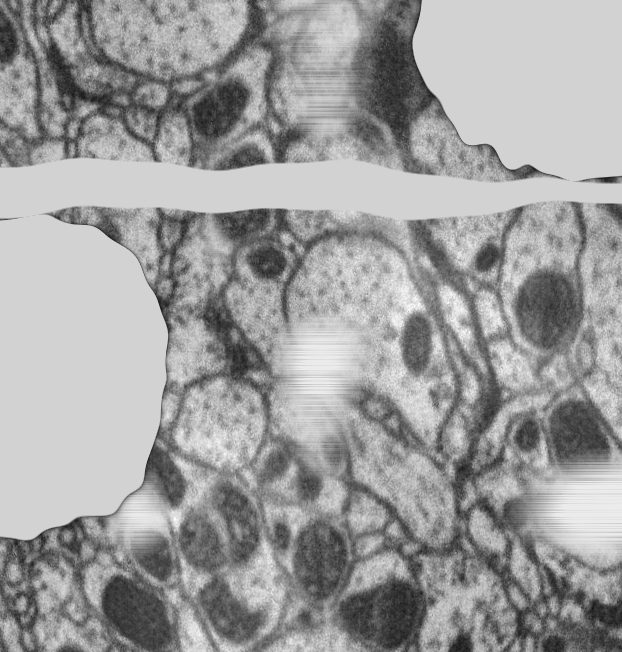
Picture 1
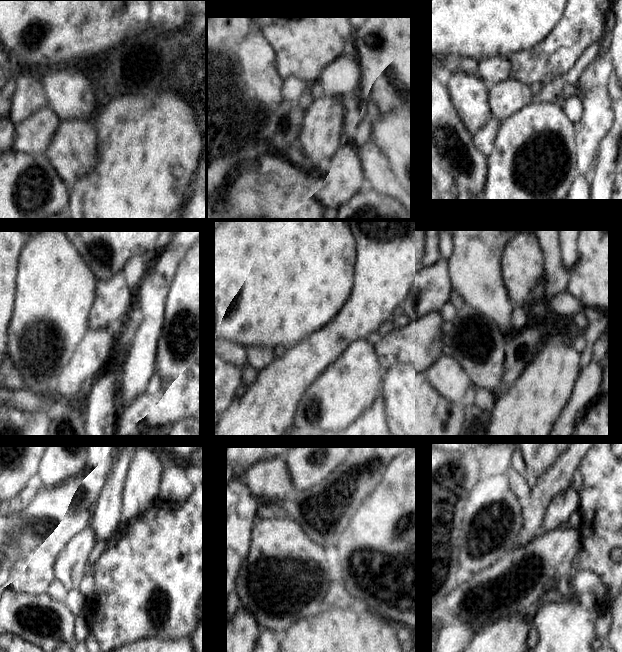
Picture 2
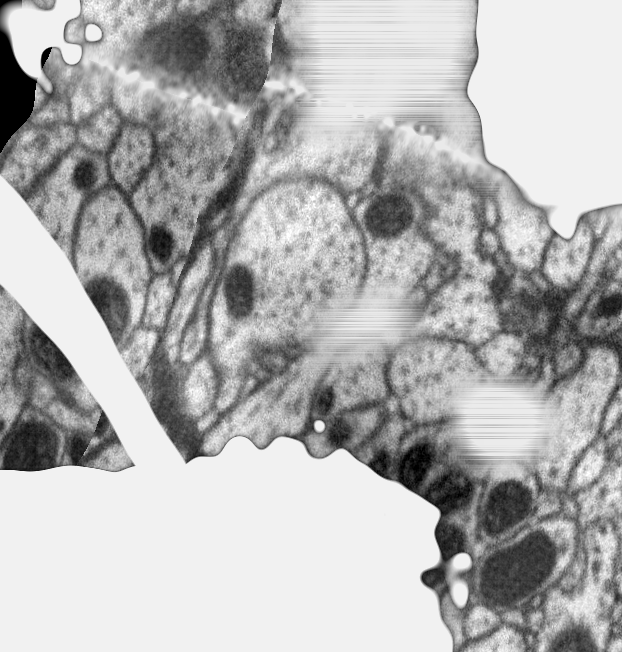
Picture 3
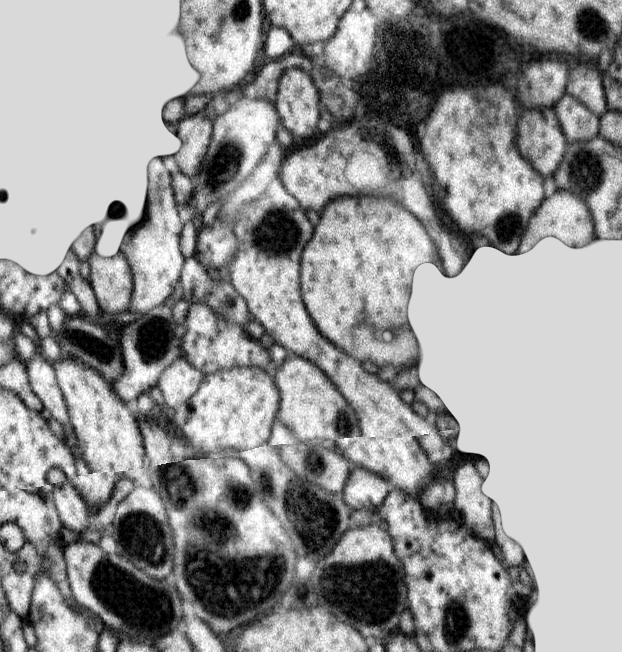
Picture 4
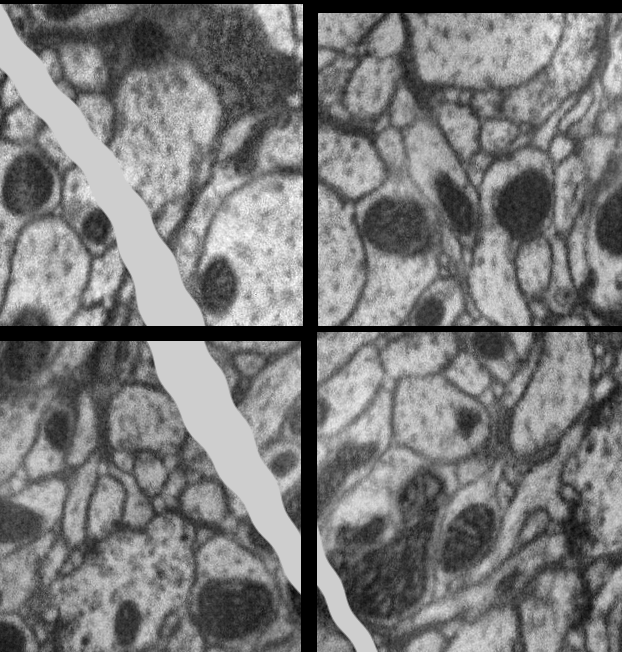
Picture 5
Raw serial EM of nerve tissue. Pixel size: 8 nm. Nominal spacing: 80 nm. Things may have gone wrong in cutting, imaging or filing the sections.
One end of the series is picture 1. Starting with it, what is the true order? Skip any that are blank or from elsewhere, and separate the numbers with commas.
1, 3, 4, 2, 5

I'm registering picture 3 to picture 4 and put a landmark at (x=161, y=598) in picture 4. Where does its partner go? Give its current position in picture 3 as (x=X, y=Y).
(x=484, y=567)

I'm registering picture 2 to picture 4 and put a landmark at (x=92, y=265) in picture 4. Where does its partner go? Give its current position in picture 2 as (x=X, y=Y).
(x=541, y=264)

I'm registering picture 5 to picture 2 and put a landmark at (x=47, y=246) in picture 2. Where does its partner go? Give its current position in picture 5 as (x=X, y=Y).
(x=46, y=228)

